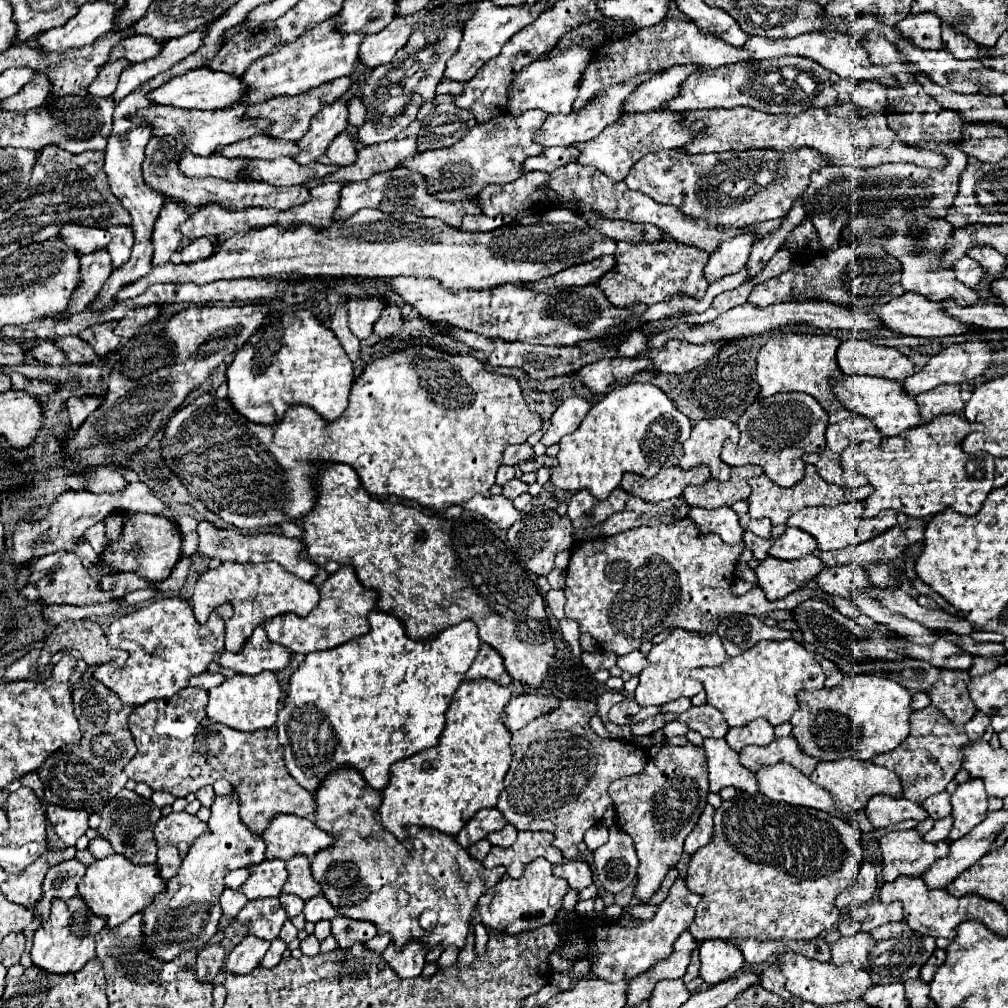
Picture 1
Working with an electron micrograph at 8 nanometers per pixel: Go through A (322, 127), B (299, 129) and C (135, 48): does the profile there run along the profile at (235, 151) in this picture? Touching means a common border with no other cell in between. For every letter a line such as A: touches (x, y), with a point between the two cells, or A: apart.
A: touches (298, 149)
B: touches (279, 138)
C: apart

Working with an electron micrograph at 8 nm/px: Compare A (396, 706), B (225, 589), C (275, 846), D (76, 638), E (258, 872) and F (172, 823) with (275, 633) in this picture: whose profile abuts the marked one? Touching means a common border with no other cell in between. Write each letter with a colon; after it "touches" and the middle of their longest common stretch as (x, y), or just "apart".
A: touches (348, 640)
B: touches (296, 614)
C: apart
D: apart
E: apart
F: apart

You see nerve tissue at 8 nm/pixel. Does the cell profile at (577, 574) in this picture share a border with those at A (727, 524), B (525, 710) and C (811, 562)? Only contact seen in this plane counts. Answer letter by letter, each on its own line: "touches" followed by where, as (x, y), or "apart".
A: touches (713, 532)
B: apart
C: touches (775, 599)

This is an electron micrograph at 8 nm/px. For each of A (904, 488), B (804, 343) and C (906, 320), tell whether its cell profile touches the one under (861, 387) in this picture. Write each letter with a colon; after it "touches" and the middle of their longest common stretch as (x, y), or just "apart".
A: touches (903, 431)
B: touches (837, 397)
C: apart

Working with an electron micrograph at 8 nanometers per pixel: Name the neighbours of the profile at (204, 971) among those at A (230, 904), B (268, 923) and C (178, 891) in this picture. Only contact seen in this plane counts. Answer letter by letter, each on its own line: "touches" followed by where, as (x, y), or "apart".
A: apart
B: apart
C: touches (205, 945)

